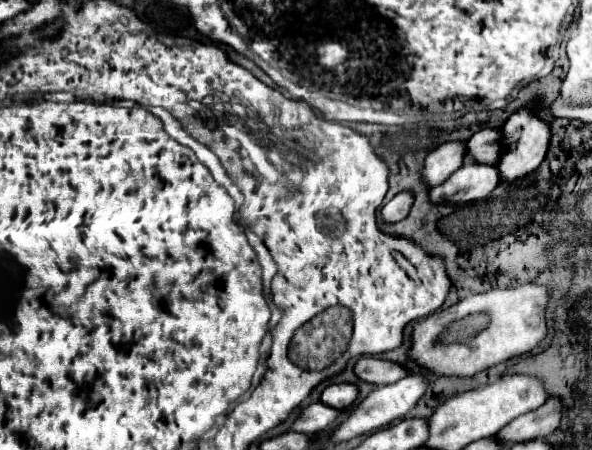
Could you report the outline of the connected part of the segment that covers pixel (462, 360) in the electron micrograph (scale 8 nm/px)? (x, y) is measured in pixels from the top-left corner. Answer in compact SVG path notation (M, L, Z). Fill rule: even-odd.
M530 283L516 289L468 295L448 309L434 311L434 315L414 323L408 361L438 377L472 377L506 359L530 353L546 335L546 295L546 287ZM474 323L476 329L472 327Z

